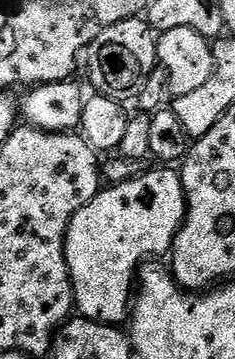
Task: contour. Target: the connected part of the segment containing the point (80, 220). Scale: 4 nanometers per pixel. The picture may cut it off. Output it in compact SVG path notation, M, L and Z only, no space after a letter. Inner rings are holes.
M143 170L136 179L99 190L98 195L81 207L76 217L72 217L66 234L66 264L74 290L74 305L81 318L111 325L125 324L132 311L136 276L149 260L146 258L149 255L165 256L173 248L174 238L186 222L186 194L182 188L182 176L177 170L158 170L162 171Z

